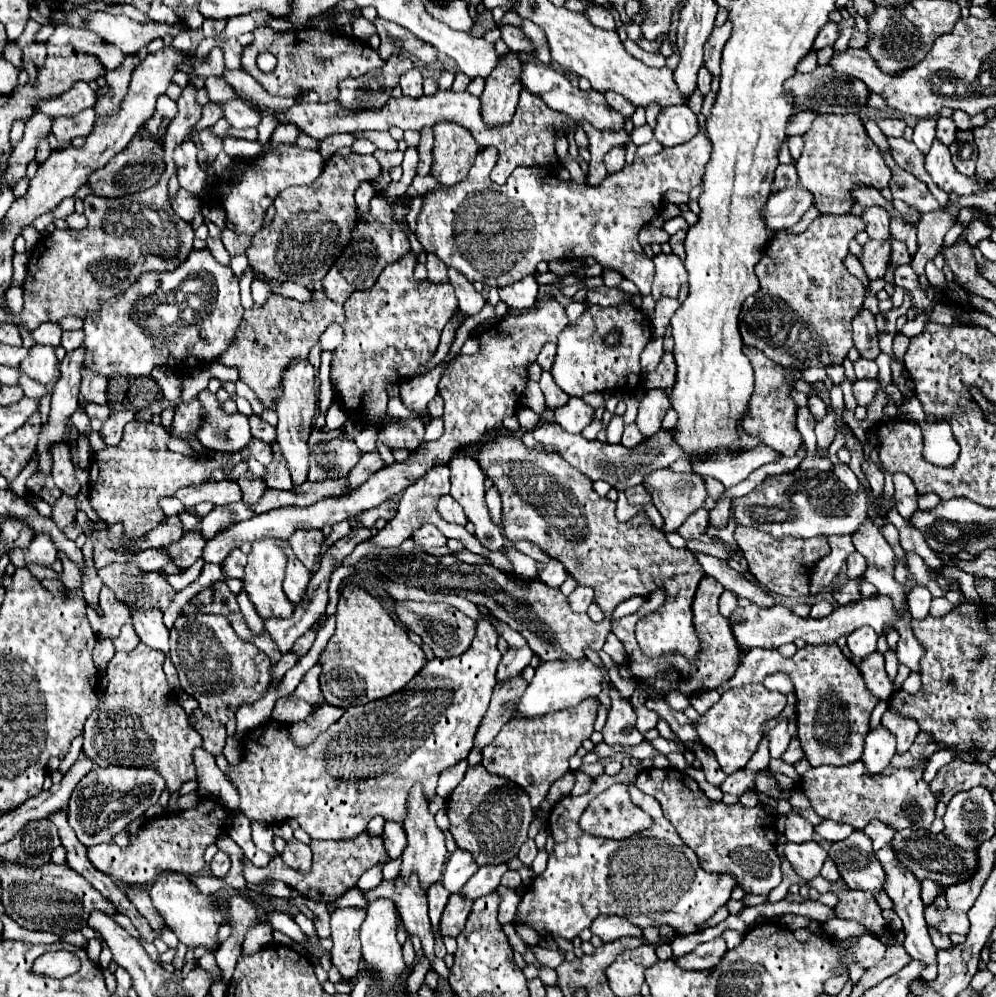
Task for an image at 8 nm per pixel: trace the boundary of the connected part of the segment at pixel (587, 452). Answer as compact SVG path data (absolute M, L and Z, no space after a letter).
M556 422L538 424L534 428L534 438L536 442L544 442L546 446L556 446L562 458L574 468L582 470L582 474L586 474L590 480L606 480L612 488L620 492L630 486L640 484L650 472L658 468L666 468L682 456L690 458L690 454L682 454L682 448L678 446L678 442L674 442L674 430L658 430L658 434L646 438L634 450L622 444L602 444L598 440L586 440L580 434L568 434Z

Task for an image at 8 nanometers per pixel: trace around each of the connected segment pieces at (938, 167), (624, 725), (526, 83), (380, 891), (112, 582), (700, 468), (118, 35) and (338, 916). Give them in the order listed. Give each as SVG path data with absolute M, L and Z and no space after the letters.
M934 140L930 152L926 154L926 170L932 176L932 180L946 192L954 190L960 196L964 196L964 194L972 194L980 190L980 186L976 186L972 178L966 178L956 172L946 144L938 140Z
M614 688L614 692L610 692L612 698L612 706L608 710L608 720L606 726L602 728L602 736L604 742L608 746L638 746L644 738L642 734L636 730L636 714L630 706L628 700L624 700L618 690Z
M528 62L528 64L522 64L522 86L528 88L530 92L538 94L550 108L554 110L560 110L560 112L566 112L574 122L580 122L580 120L588 120L594 128L610 128L610 130L620 130L624 128L624 116L618 114L616 110L612 110L606 102L604 102L604 96L598 92L598 90L580 90L580 88L574 88L570 84L570 80L562 74L562 72L556 72L552 70L550 66L544 66L542 62Z
M400 876L394 880L384 880L378 888L362 892L366 902L374 898L390 898L396 902L398 912L402 914L402 922L412 936L422 940L422 954L428 962L434 962L434 936L428 918L428 900L426 894L420 890L416 880L402 880Z
M134 562L110 564L98 570L100 580L116 594L116 600L130 610L158 608L166 612L174 598L174 588L160 570L144 572Z
M760 444L752 450L738 454L738 458L730 458L730 454L710 454L710 458L702 458L702 462L692 462L692 470L700 476L712 476L720 480L726 488L748 478L750 472L760 468L762 464L778 460L778 452Z
M96 10L84 18L86 30L98 34L104 38L108 44L118 46L124 54L134 54L142 46L146 46L154 38L164 38L166 34L178 34L184 24L180 22L178 26L168 26L168 24L140 24L130 20L128 16L114 16L102 10Z
M338 908L332 914L332 940L334 948L332 964L338 968L344 980L354 978L358 974L360 964L360 946L358 946L358 926L362 926L366 918L366 908Z

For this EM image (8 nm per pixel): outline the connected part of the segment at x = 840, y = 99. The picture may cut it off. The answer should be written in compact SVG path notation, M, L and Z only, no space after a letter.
M818 66L810 74L794 74L786 82L786 90L794 94L794 106L798 110L820 110L824 114L856 114L860 112L870 96L868 86L856 78L838 78L832 66Z

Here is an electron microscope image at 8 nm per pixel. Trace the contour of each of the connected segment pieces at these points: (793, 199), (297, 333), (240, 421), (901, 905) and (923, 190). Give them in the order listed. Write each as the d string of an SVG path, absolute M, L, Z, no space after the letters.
M800 186L780 190L776 194L770 194L766 208L764 208L764 218L768 228L780 230L780 228L790 228L794 226L804 212L812 206L814 196L808 190L802 190Z
M314 292L314 302L302 304L284 296L270 296L264 306L252 306L244 312L244 318L236 332L236 342L222 354L220 362L226 366L236 366L240 370L240 380L246 382L266 408L274 408L278 394L282 392L282 370L296 360L306 360L310 348L318 342L320 334L330 322L346 324L344 306L330 302L322 292Z
M202 390L198 396L206 410L206 422L198 432L198 440L204 448L214 448L218 452L236 452L252 440L248 418L244 414L224 414L220 402L208 390Z
M890 844L884 846L882 850L878 850L876 858L880 860L880 864L888 876L884 890L890 896L890 900L894 902L896 914L904 922L904 934L906 934L904 948L912 958L922 960L926 964L926 970L922 972L922 980L932 980L932 978L936 978L936 948L928 936L928 928L926 928L926 920L924 920L924 902L920 898L920 882L918 882L918 878L914 878L914 874L910 874L910 870L906 870L906 866L902 866L898 862L894 850L890 850Z
M880 152L880 154L882 154L882 158L884 158L884 162L886 162L886 166L892 170L894 182L892 182L892 188L890 188L890 190L892 190L892 196L894 196L894 198L904 200L906 204L918 208L922 214L942 208L942 206L934 200L934 196L930 194L930 190L926 188L926 184L924 184L920 178L916 178L916 176L910 174L910 172L904 172L904 170L894 162L894 158L892 158L890 152Z

